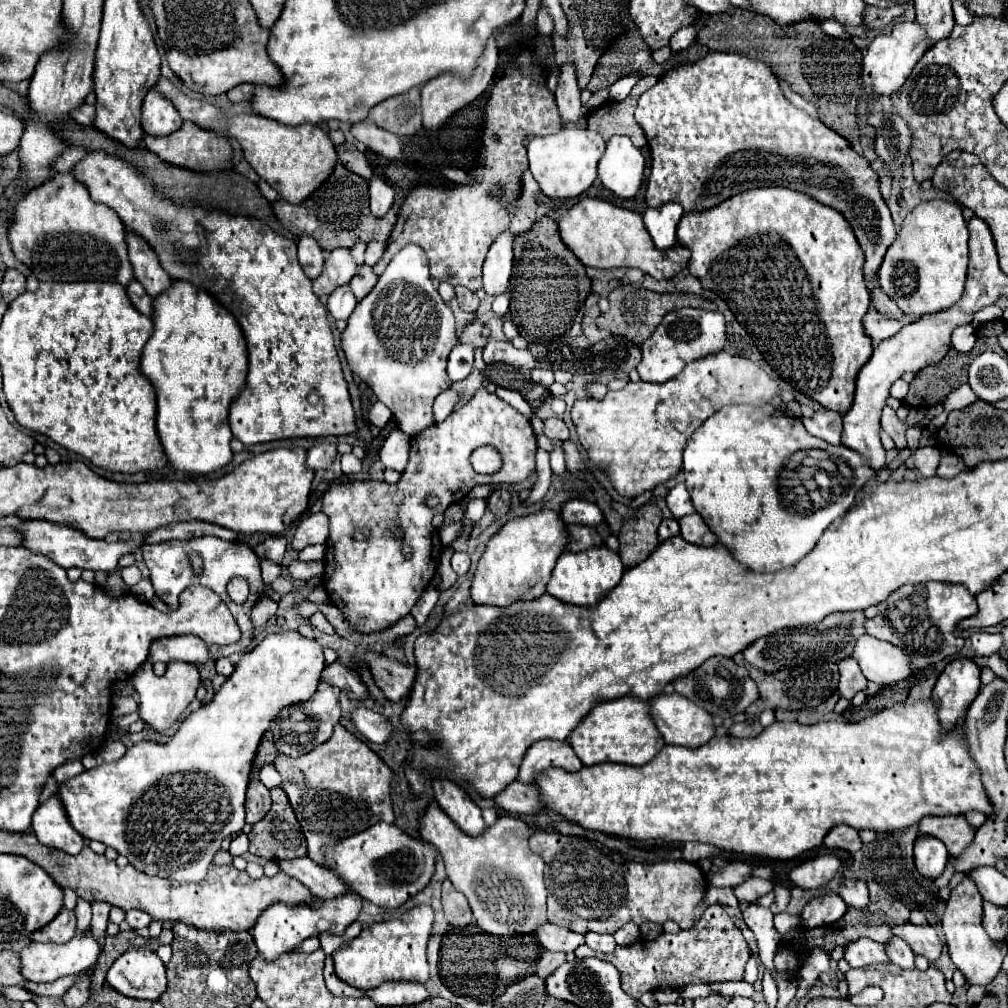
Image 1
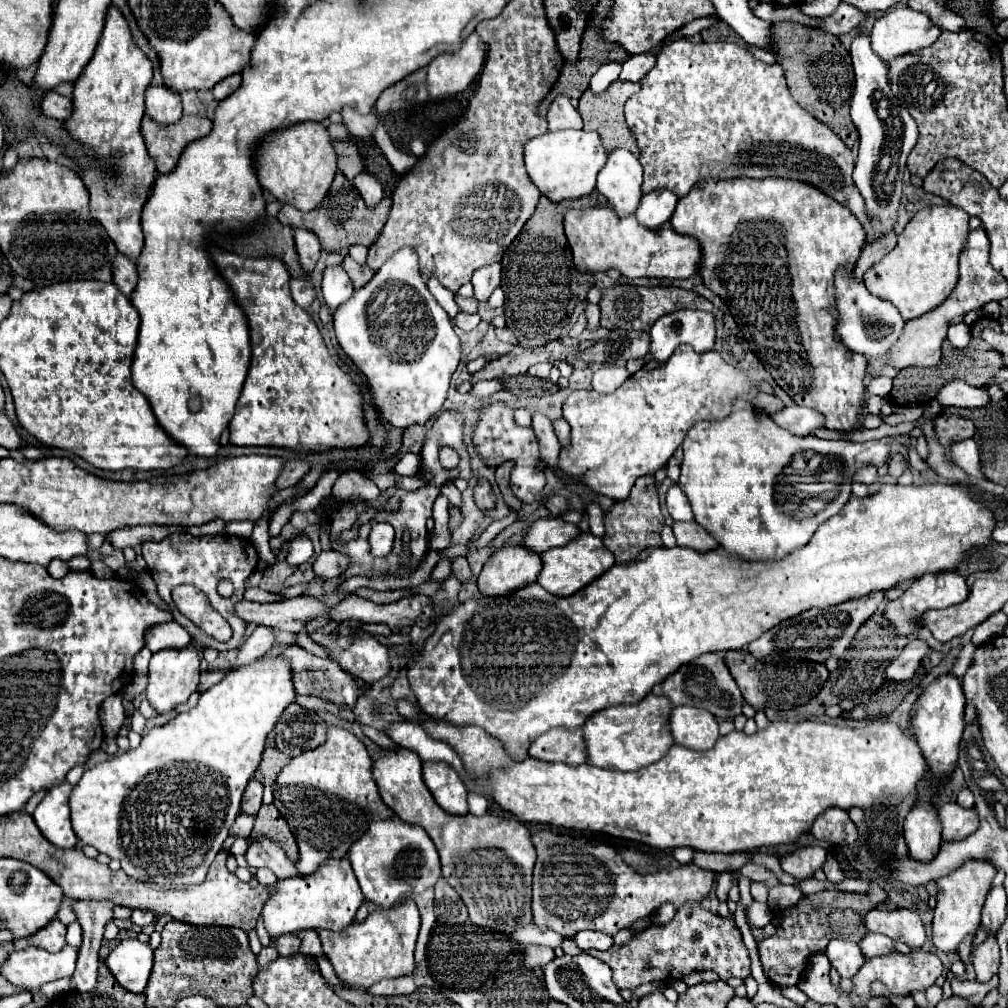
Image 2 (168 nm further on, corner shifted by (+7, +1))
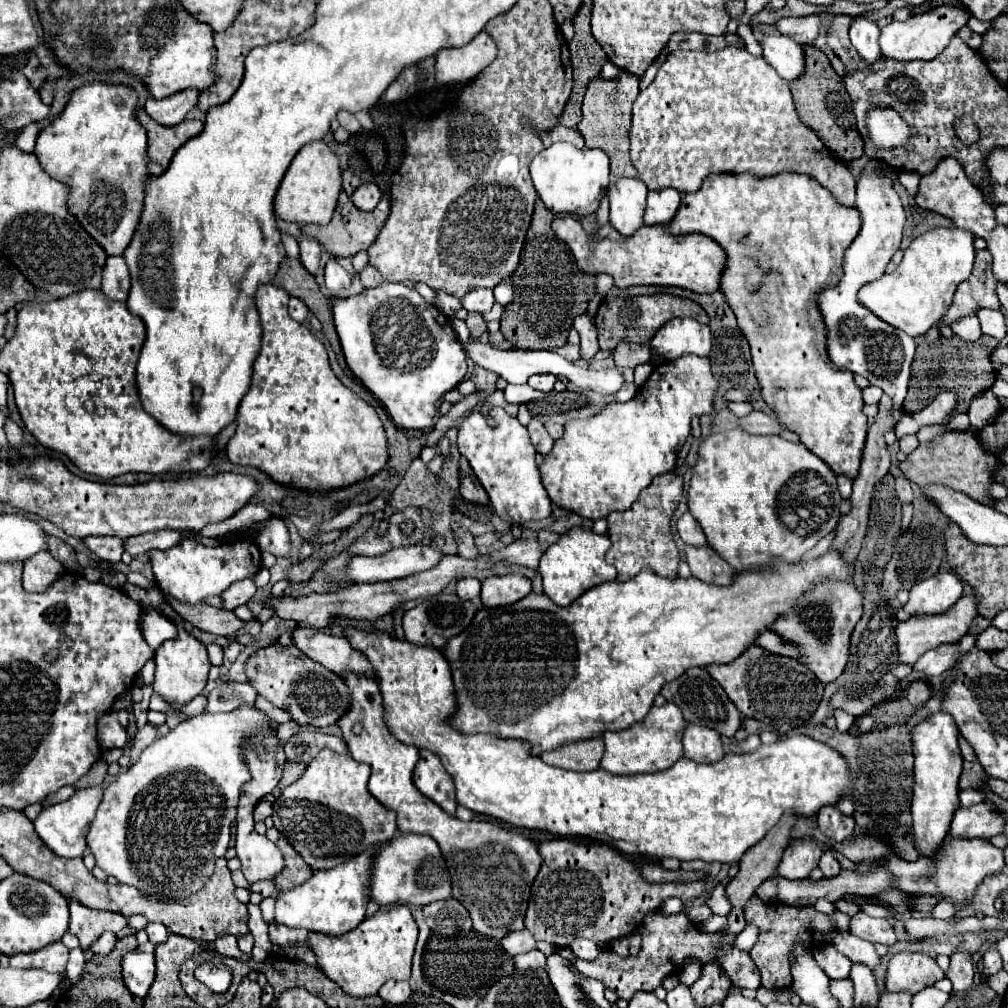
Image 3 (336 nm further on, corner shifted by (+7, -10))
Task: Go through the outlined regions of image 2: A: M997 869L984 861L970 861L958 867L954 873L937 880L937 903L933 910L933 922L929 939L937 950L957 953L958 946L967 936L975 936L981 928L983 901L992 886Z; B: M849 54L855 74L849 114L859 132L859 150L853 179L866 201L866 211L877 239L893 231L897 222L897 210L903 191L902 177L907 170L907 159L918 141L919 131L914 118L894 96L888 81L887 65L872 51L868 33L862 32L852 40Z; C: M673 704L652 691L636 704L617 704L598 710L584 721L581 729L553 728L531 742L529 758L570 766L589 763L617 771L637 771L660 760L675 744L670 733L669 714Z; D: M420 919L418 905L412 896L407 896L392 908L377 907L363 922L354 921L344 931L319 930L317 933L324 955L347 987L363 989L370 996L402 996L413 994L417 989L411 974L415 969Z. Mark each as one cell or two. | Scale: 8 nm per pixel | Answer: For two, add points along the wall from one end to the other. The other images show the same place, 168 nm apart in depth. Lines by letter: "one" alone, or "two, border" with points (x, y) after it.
A: one
B: one
C: two, border (581, 729), (584, 746), (587, 762)
D: two, border (410, 975), (380, 979), (364, 990)

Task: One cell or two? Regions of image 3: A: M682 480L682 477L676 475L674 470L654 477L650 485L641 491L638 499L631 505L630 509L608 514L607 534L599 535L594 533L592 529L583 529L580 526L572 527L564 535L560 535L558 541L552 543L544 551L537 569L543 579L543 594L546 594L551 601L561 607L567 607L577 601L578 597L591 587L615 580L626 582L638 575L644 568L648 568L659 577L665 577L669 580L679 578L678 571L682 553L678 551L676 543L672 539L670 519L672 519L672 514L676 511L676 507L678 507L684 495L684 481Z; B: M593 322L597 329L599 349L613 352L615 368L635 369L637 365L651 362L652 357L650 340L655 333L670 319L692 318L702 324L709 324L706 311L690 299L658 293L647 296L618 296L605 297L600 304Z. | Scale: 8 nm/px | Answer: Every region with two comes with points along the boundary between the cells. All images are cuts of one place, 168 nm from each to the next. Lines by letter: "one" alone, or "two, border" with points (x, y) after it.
A: two, border (607, 534), (610, 546), (605, 552), (605, 560), (615, 568), (616, 579)
B: two, border (649, 342), (623, 341), (613, 351)

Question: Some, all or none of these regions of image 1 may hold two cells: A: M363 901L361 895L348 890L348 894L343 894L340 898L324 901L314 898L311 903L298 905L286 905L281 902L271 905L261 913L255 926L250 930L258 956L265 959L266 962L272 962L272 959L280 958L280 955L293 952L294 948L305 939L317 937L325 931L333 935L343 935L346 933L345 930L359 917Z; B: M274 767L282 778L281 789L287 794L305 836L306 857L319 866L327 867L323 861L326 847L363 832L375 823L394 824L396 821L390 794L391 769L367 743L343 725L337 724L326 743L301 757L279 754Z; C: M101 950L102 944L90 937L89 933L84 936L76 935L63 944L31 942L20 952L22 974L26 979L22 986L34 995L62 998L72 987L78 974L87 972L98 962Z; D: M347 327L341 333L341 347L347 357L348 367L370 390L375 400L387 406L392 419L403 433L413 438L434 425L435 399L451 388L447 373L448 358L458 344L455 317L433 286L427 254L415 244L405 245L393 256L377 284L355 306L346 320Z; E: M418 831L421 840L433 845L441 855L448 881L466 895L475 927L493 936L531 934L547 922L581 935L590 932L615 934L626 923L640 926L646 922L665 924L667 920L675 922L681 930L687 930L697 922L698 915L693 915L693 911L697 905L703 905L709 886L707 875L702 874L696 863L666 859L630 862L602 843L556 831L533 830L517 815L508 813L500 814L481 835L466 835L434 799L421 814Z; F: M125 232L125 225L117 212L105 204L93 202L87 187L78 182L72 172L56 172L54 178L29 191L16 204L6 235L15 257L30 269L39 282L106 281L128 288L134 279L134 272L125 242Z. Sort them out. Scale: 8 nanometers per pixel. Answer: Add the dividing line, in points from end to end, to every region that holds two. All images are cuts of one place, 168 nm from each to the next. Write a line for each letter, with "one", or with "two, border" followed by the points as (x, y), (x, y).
A: one
B: one
C: two, border (76, 976), (68, 974), (48, 982), (26, 980)
D: one
E: two, border (533, 830), (527, 844), (543, 860), (543, 881), (547, 892), (545, 913), (548, 921)
F: one

